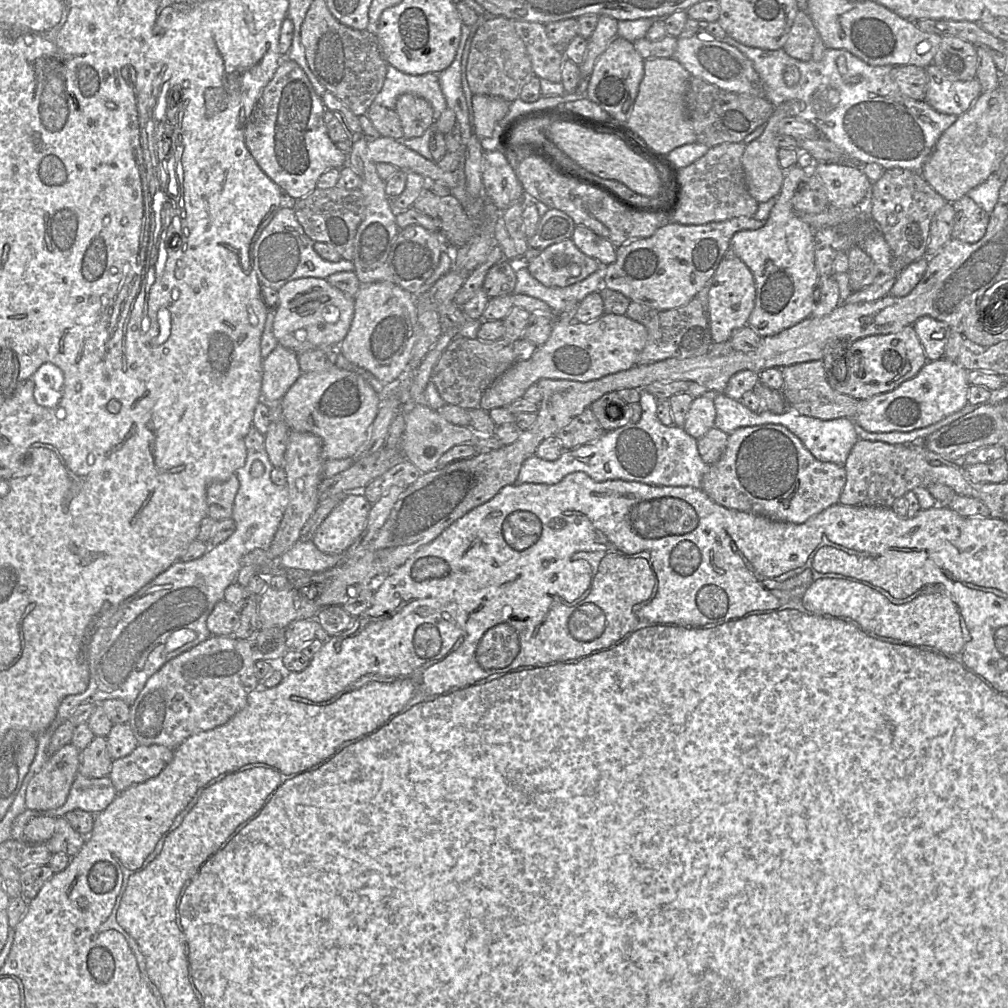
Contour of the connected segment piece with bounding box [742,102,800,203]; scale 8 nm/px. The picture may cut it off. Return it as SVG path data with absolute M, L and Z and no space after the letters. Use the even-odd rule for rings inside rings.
M784 102L776 106L772 116L765 124L763 134L746 145L742 156L742 166L745 174L746 186L749 194L758 202L767 202L777 197L781 191L786 171L781 168L778 159L779 148L776 145L776 137L779 128L786 118L797 116L800 111L799 102Z

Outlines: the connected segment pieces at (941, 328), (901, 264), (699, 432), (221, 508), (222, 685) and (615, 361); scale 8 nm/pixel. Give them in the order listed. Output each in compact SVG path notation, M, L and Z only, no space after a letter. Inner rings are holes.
M930 316L920 317L913 327L925 351L928 361L944 357L946 343L950 335L950 327L942 321Z
M903 168L885 170L881 178L872 184L869 202L864 203L864 207L890 248L891 271L880 273L872 284L852 292L843 302L872 302L888 295L901 270L926 257L931 221L946 203L947 201L926 182L920 171Z
M705 394L693 399L682 427L690 436L699 439L714 427L715 418L712 394Z
M235 474L224 482L211 483L206 490L207 516L216 521L231 518L238 489L239 481Z
M273 627L260 629L248 639L211 636L171 659L148 679L130 706L128 724L138 745L157 744L175 749L190 736L225 724L246 705L249 695L260 687L254 674L255 663L278 663L287 651L285 628Z
M604 313L587 322L561 323L558 319L547 342L525 361L515 362L482 395L479 407L485 411L506 407L523 398L526 390L539 380L567 379L587 382L628 370L638 364L638 358L648 338L646 327L626 314Z

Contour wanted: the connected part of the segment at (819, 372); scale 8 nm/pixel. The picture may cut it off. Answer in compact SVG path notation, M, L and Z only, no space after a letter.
M812 360L793 364L782 368L784 384L782 394L788 408L806 416L816 417L822 420L836 418L854 418L859 400L839 393L829 384L822 360Z

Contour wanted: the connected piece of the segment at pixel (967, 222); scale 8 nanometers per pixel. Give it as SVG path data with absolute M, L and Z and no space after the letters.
M966 195L952 205L954 209L952 239L971 244L982 239L987 231L990 214Z

